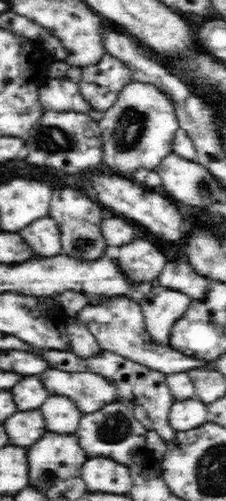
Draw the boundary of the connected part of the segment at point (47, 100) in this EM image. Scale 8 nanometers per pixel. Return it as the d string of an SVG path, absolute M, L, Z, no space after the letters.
M49 78L41 89L41 105L46 110L75 110L99 121L105 111L95 110L81 95L79 84L69 78Z

